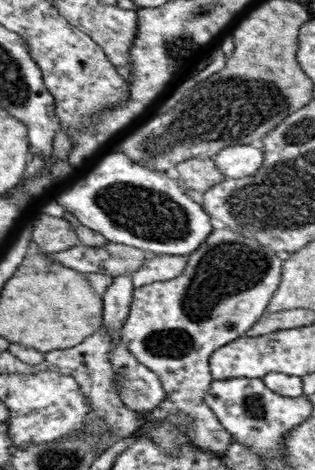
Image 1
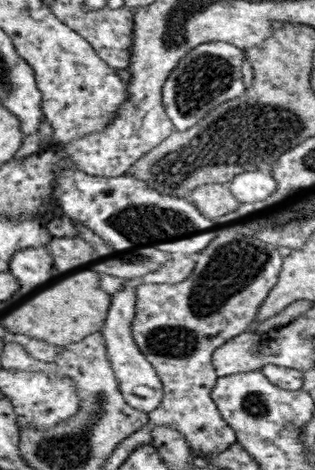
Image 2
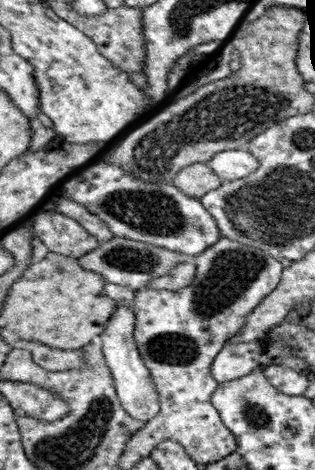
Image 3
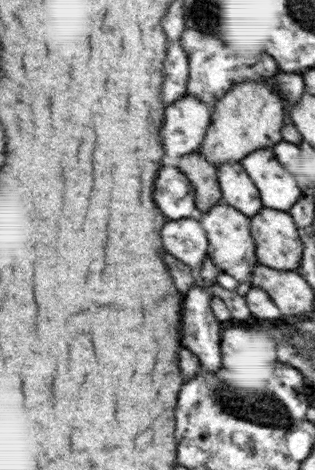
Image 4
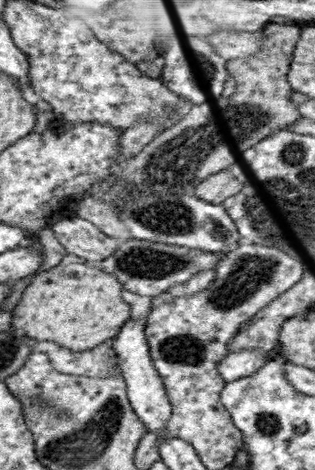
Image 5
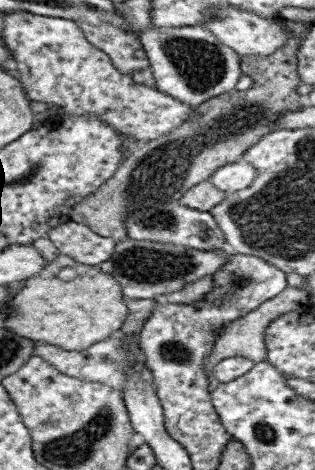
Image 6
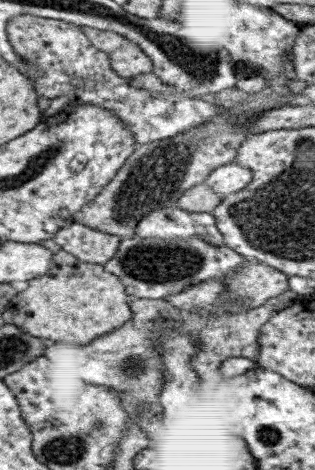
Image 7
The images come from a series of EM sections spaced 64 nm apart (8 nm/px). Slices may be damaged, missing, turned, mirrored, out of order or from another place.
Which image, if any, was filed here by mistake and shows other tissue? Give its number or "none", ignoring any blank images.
4

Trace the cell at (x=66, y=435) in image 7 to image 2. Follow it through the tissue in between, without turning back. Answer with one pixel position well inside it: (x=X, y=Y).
(x=71, y=456)

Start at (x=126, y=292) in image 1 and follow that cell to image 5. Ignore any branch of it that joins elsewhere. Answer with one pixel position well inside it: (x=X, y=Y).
(x=145, y=392)

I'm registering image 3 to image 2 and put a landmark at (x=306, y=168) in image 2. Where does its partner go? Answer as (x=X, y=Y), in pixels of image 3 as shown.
(x=294, y=145)

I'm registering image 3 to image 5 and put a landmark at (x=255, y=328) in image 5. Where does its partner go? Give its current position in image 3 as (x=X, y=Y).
(x=242, y=328)

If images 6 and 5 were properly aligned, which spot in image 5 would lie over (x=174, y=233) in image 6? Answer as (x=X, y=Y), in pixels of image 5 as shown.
(x=183, y=228)

